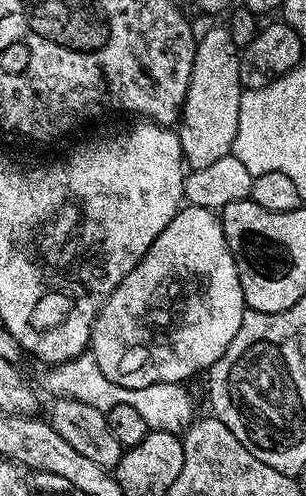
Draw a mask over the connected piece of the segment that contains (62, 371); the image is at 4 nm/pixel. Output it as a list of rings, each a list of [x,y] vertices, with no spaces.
[[[89,350],[83,351],[71,361],[53,365],[46,376],[46,386],[55,397],[74,398],[81,403],[92,404],[102,413],[110,411],[118,404],[130,404],[143,416],[150,430],[166,430],[179,433],[187,429],[193,421],[192,400],[186,386],[177,382],[152,384],[147,388],[128,389],[120,384],[112,384],[100,370],[96,358]]]

